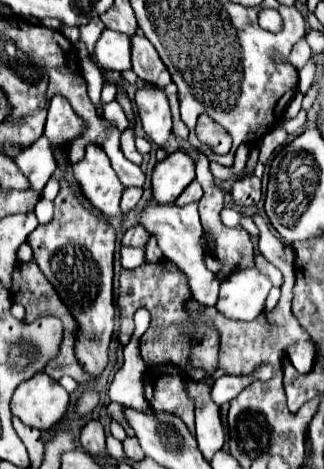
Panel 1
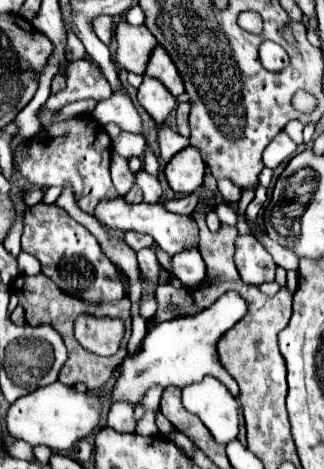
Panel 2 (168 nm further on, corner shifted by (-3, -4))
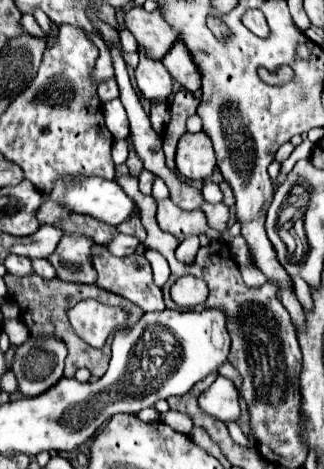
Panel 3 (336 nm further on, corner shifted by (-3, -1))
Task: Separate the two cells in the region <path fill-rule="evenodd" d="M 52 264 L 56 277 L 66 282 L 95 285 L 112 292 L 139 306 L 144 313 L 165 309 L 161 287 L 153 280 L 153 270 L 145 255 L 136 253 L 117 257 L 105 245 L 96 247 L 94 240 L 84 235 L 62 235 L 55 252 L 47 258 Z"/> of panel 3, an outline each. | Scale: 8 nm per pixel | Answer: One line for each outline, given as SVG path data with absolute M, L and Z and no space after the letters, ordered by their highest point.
M62 235L55 252L47 259L59 280L95 285L97 273L92 262L93 248L96 248L95 242L88 236Z
M99 245L92 249L92 262L97 273L96 287L132 301L144 313L158 312L165 309L161 287L155 284L152 267L145 255L134 253L129 256L117 257L110 253L105 245Z

